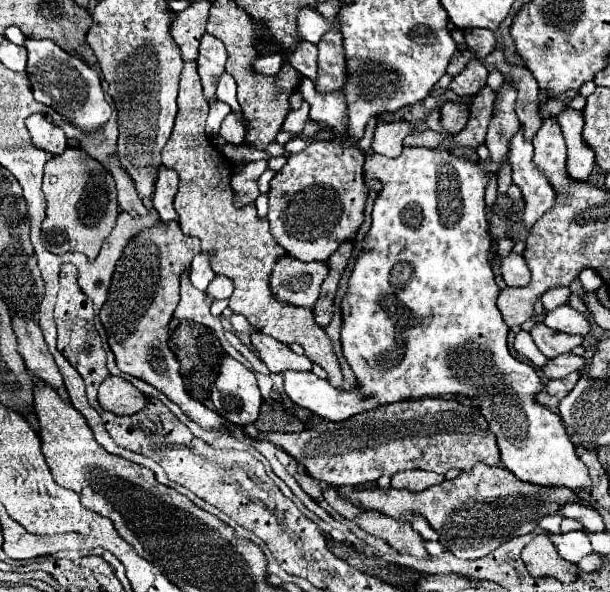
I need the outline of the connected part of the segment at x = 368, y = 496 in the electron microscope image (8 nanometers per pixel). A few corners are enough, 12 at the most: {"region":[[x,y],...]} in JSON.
{"region":[[476,463],[420,491],[348,489],[342,497],[400,521],[420,513],[446,551],[478,559],[568,503]]}

